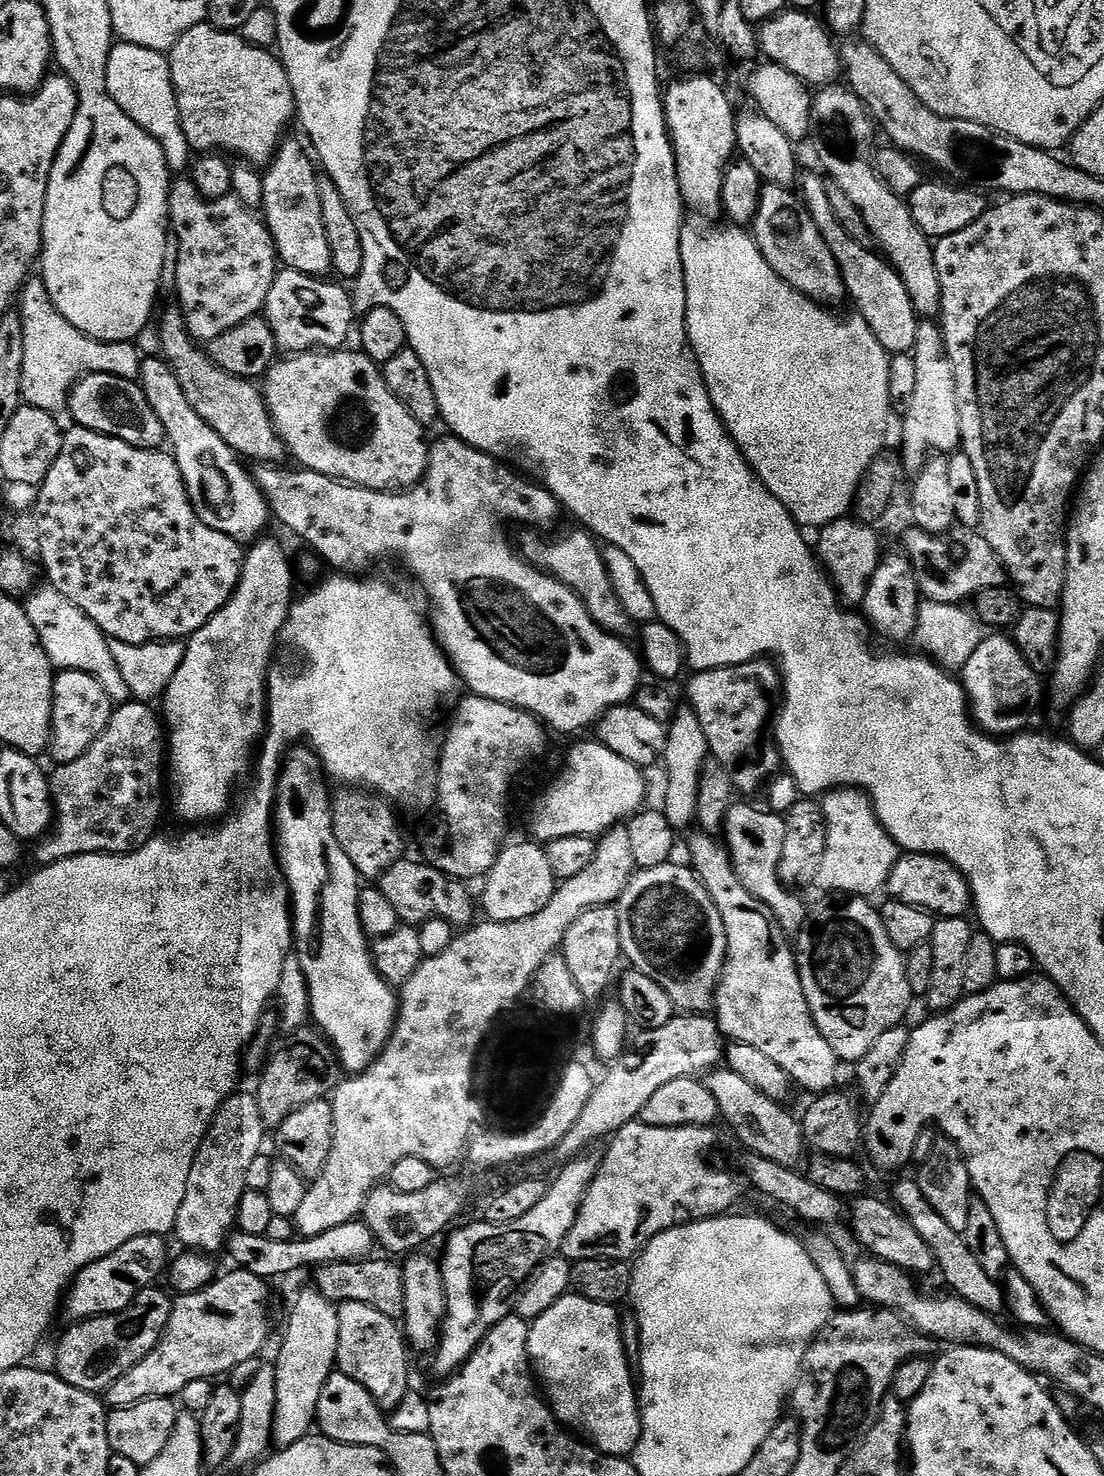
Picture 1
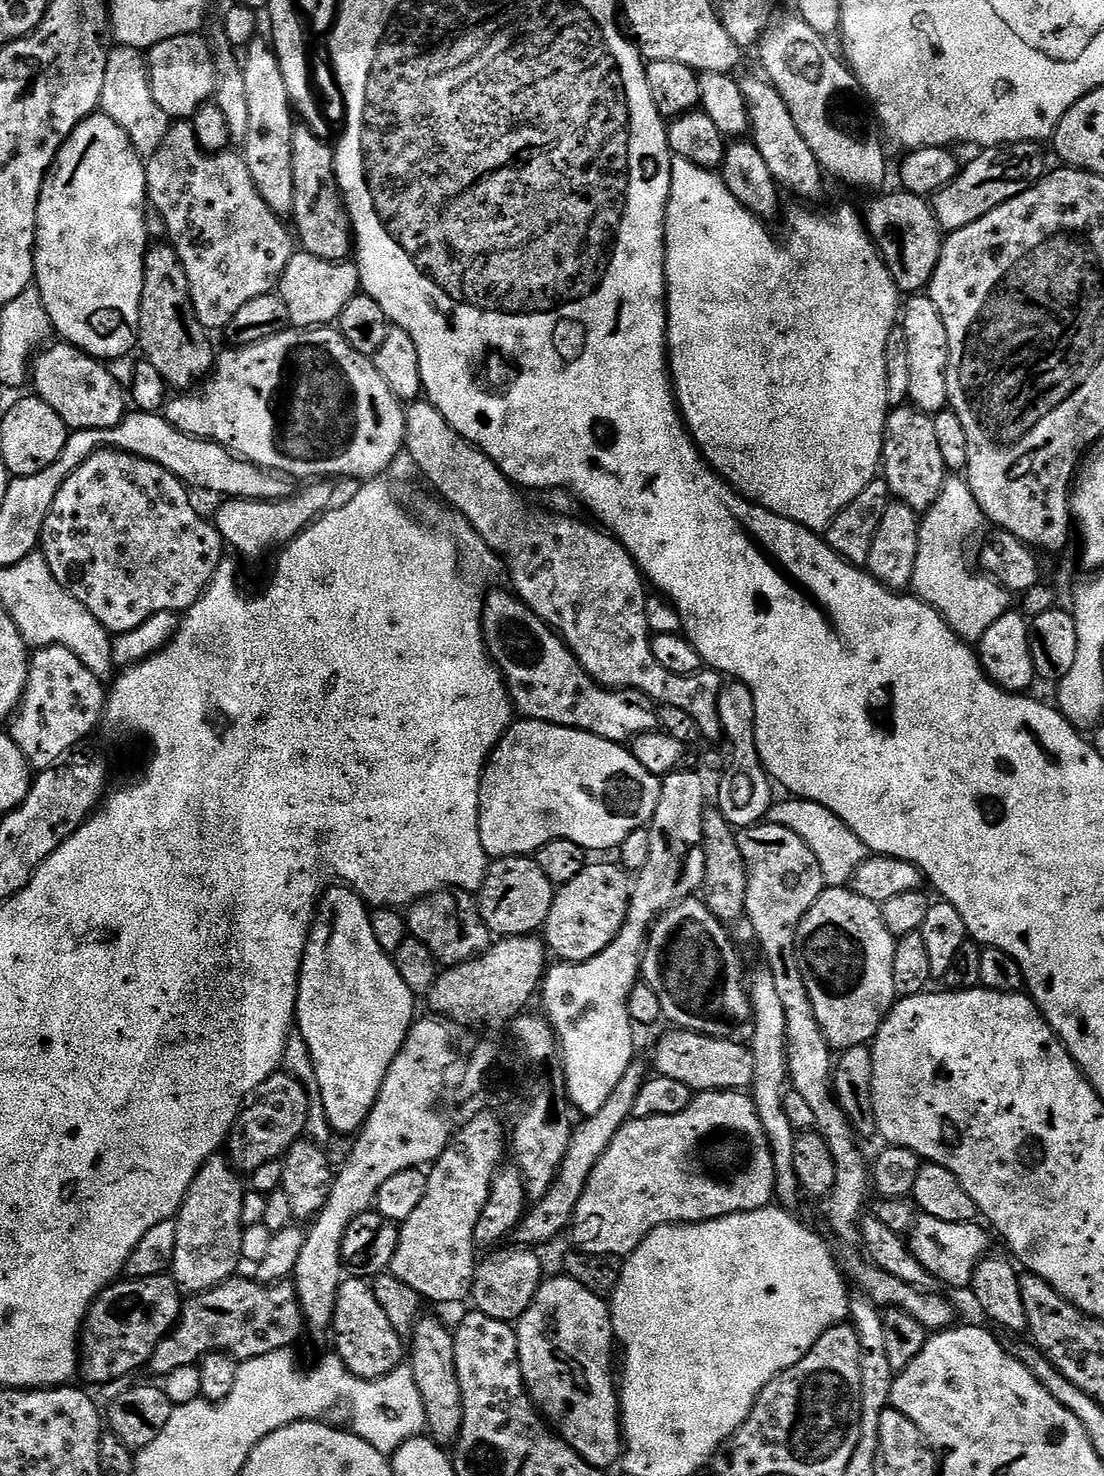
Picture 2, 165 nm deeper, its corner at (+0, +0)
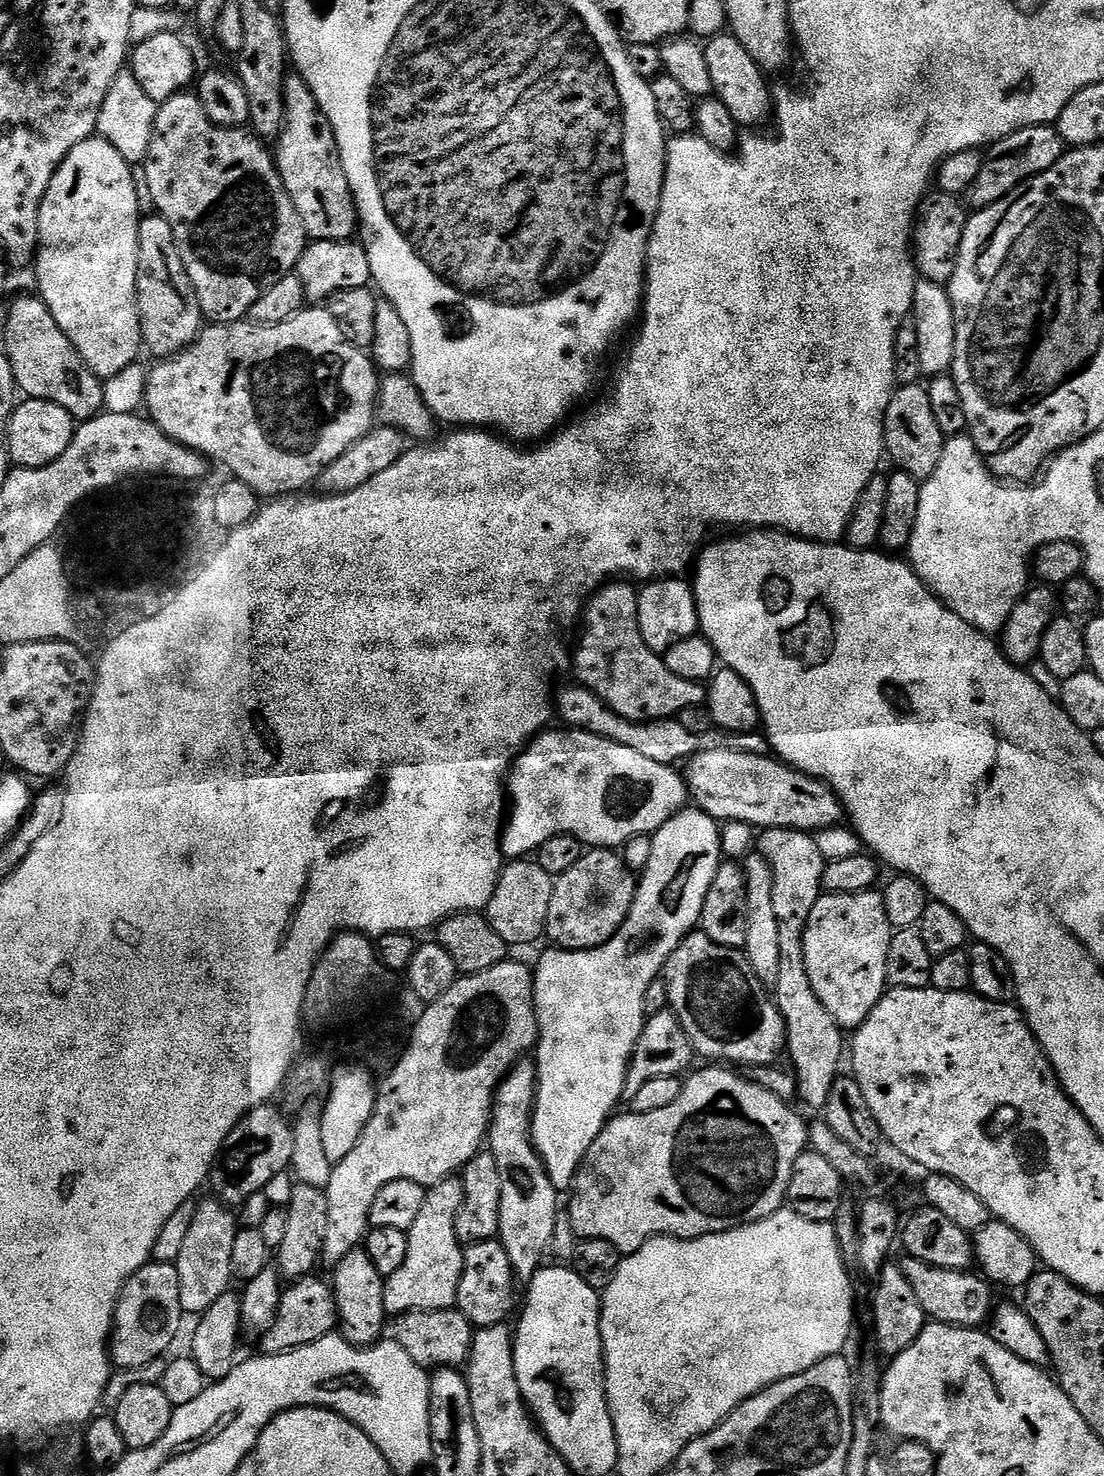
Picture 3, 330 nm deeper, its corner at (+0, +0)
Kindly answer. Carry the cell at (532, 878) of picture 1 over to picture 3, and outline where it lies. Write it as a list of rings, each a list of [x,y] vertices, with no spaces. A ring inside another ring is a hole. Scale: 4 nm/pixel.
[[[516,858],[505,863],[500,881],[486,909],[490,926],[509,946],[532,944],[545,935],[550,914],[550,898],[554,894],[554,878],[528,858]]]

